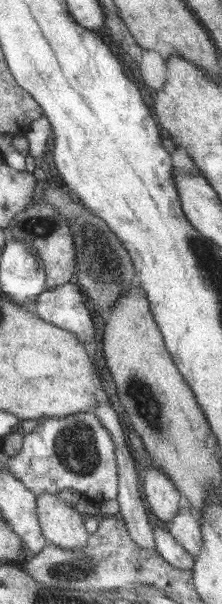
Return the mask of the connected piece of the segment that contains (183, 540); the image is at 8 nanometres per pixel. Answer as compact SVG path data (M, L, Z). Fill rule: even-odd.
M185 505L181 513L167 523L167 529L193 557L199 557L203 553L203 543L205 543L203 523L199 521L199 515L189 505Z

